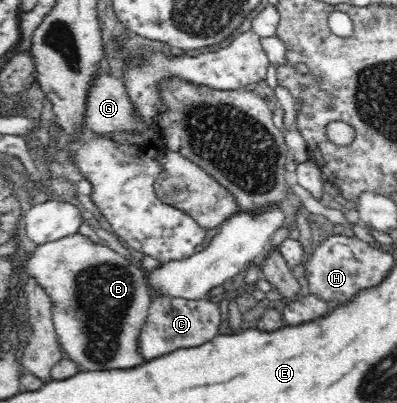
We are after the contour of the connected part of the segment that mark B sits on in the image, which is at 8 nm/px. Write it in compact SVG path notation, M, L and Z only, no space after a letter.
M76 234L37 245L24 271L50 297L61 349L81 370L128 369L145 361L136 350L151 304L142 267L135 267L108 246Z

